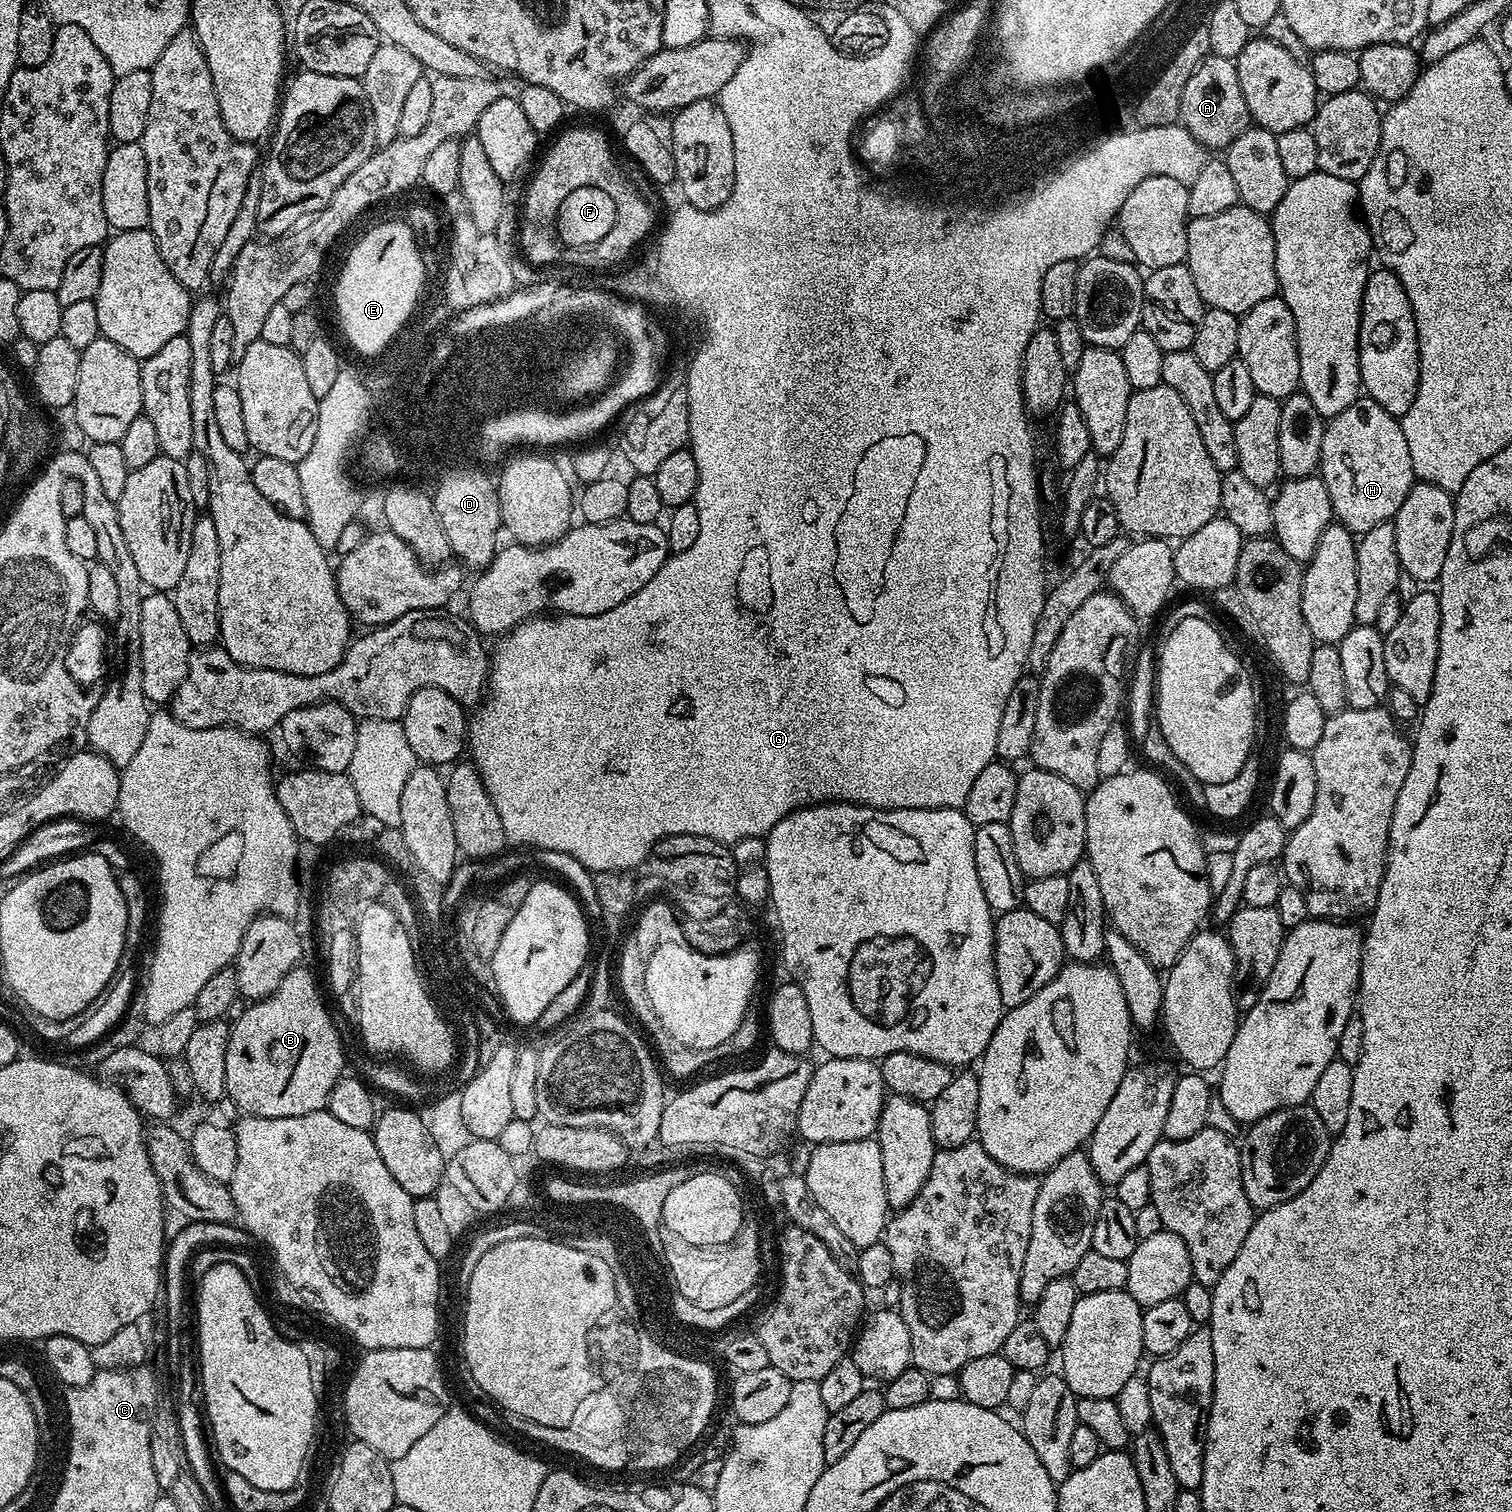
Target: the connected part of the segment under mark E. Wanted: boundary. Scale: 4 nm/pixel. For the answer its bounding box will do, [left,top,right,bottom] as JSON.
[334,219,421,355]

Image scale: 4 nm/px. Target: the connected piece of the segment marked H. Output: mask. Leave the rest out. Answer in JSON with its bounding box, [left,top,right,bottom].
[1318,398,1417,534]

